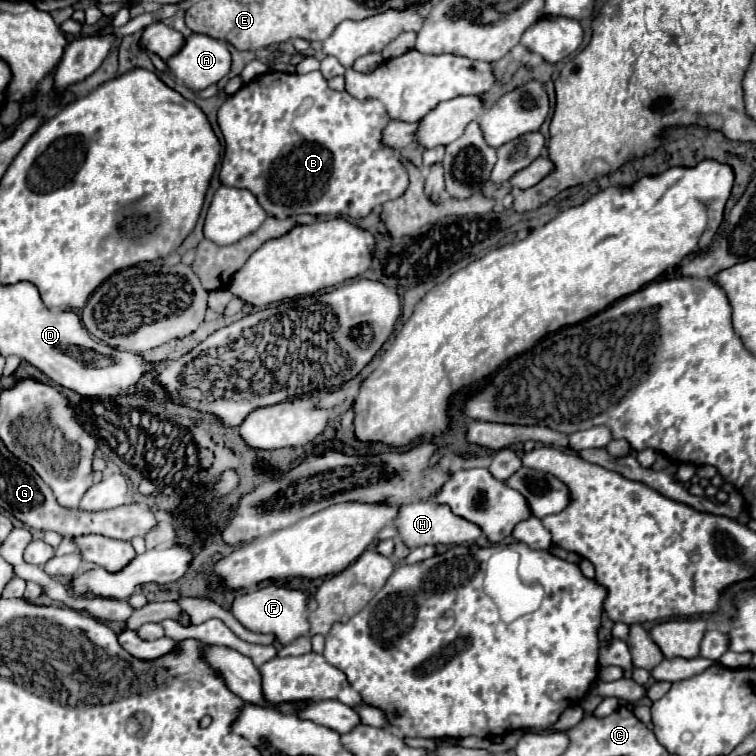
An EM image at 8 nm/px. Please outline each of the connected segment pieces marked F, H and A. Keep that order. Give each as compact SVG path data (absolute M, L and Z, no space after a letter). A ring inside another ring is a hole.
M258 585L244 593L238 593L232 601L232 615L250 631L256 633L272 633L278 643L288 645L300 637L308 637L310 621L308 621L308 595L304 591L292 587Z
M412 501L404 507L400 507L400 515L396 517L396 527L400 529L400 539L410 547L422 547L422 545L462 545L475 542L482 531L474 523L468 523L466 519L460 519L458 515L452 515L448 507L436 507L430 501Z
M192 33L186 37L182 49L166 61L166 65L176 79L186 83L188 89L200 91L218 83L230 71L230 51L220 39Z

